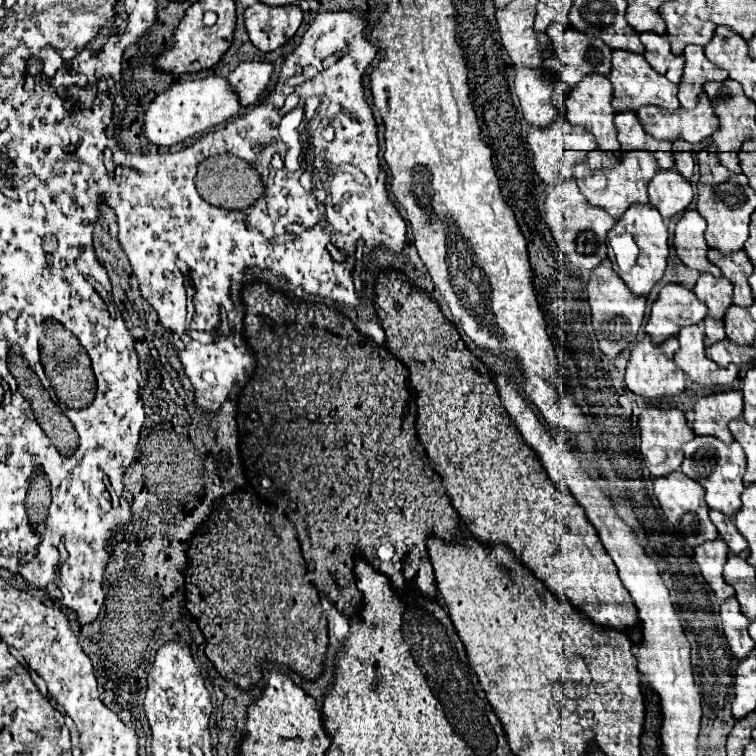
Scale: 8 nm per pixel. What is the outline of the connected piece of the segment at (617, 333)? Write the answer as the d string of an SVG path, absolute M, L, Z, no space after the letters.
M606 259L592 271L592 277L588 281L588 303L590 303L592 327L598 337L600 351L608 359L616 359L638 337L638 331L640 331L640 325L644 319L646 297L632 295L630 289L622 283L622 279L618 279L614 269L610 267L610 259Z

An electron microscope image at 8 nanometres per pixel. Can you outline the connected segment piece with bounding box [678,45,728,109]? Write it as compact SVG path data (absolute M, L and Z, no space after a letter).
M688 45L684 49L686 67L680 81L680 105L682 109L694 109L698 103L698 95L702 91L702 85L706 81L724 81L728 75L726 71L718 69L714 63L710 63L704 55L704 49L698 45Z

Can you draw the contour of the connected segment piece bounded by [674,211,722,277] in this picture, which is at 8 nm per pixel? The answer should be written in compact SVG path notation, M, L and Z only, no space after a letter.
M686 211L674 231L674 249L686 267L722 277L718 267L714 267L706 257L708 245L704 241L704 229L706 221L702 219L702 215L698 211Z

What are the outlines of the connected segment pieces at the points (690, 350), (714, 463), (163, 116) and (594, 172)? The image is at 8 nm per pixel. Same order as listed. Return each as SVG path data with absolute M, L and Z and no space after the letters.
M702 323L684 327L678 339L680 339L680 349L674 361L694 383L702 387L710 387L710 385L730 385L736 379L738 367L730 365L728 369L722 369L706 357L704 345L702 345L704 341Z
M694 437L688 443L686 461L682 463L682 473L694 481L698 481L706 489L706 503L710 509L722 511L724 515L736 515L742 507L740 495L744 491L742 475L746 469L746 459L742 447L734 441L730 445L712 439L712 437Z
M204 77L204 79L192 79L174 83L168 91L160 93L144 111L144 125L142 135L150 139L154 145L170 147L176 143L182 143L194 135L204 133L206 129L212 129L230 117L234 117L240 111L240 103L236 99L236 93L228 87L228 81L224 77Z
M590 151L588 159L580 165L576 165L574 177L576 177L576 183L582 191L582 195L588 199L590 205L602 207L614 219L620 219L624 215L626 207L630 207L634 203L642 203L642 205L648 203L646 187L648 187L650 179L656 175L656 171L658 171L658 163L654 159L654 153L650 153L650 151L628 151L628 153L622 153L620 159L614 153Z

